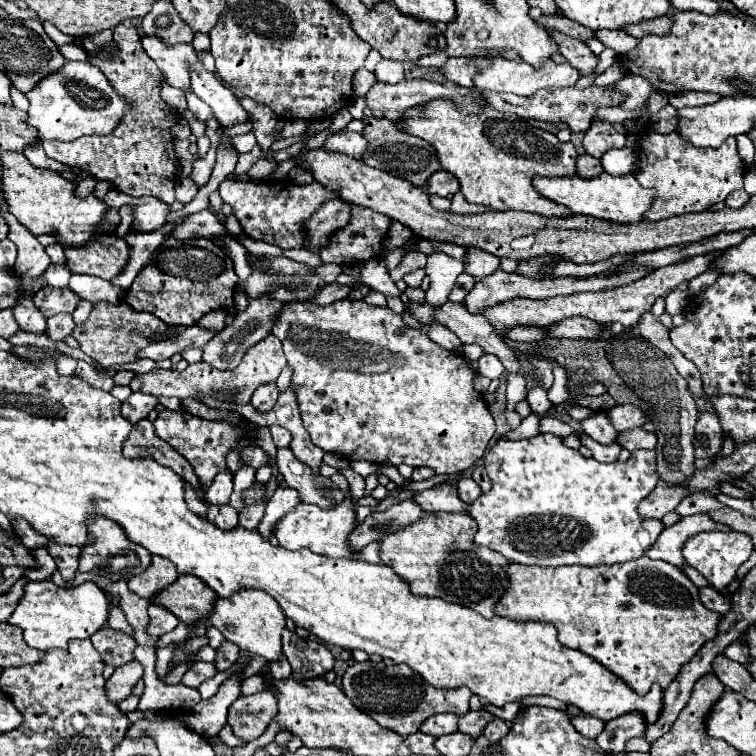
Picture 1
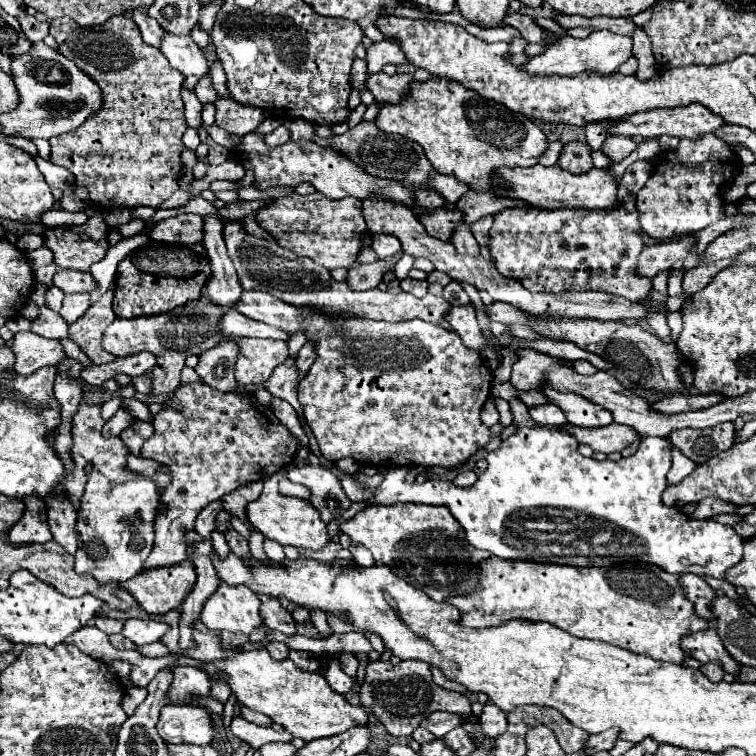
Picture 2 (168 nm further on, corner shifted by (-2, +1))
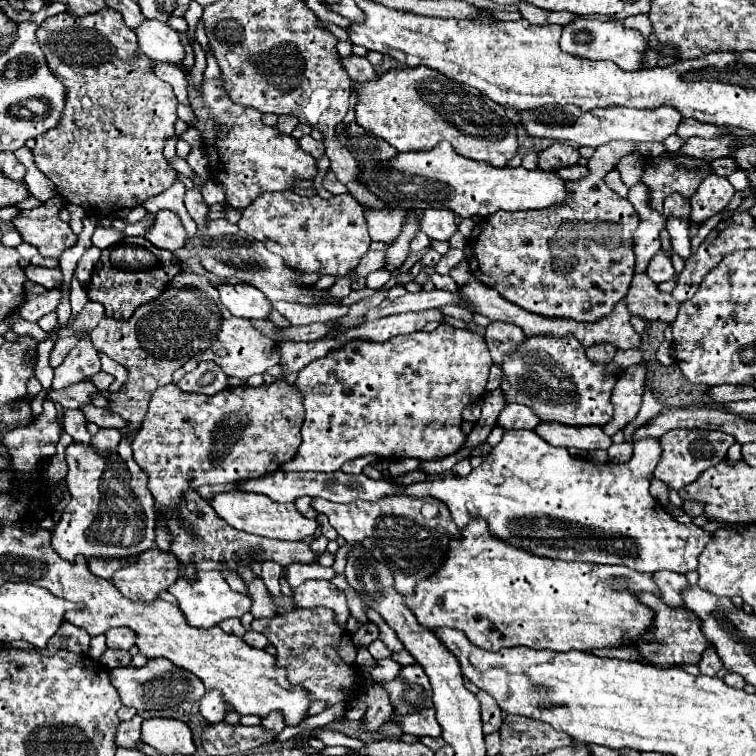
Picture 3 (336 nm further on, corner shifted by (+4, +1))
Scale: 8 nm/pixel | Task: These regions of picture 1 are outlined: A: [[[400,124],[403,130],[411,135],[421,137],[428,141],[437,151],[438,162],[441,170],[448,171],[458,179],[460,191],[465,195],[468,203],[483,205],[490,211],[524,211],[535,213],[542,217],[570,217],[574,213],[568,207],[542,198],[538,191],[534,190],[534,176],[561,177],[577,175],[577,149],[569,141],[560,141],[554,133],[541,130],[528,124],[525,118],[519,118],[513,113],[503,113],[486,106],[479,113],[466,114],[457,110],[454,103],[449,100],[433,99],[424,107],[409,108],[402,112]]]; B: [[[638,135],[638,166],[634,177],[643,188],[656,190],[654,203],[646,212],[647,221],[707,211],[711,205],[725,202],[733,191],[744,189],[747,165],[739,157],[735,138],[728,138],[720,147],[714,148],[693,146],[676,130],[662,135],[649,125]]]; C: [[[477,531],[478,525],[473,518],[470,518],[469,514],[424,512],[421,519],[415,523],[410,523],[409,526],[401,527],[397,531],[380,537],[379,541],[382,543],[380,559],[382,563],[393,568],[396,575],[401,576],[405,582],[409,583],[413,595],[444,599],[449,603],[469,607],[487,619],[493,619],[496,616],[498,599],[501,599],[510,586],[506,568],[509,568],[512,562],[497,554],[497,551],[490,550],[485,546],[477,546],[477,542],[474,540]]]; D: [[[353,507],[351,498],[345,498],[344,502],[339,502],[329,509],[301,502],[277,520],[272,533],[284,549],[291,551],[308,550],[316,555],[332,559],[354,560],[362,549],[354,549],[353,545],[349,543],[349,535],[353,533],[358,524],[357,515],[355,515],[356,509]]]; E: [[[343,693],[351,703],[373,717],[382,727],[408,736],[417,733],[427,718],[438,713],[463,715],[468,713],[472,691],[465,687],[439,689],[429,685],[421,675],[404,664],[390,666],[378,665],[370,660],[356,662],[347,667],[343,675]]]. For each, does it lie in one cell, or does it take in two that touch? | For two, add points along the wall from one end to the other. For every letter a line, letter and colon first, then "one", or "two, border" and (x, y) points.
A: one
B: one
C: one
D: one
E: one

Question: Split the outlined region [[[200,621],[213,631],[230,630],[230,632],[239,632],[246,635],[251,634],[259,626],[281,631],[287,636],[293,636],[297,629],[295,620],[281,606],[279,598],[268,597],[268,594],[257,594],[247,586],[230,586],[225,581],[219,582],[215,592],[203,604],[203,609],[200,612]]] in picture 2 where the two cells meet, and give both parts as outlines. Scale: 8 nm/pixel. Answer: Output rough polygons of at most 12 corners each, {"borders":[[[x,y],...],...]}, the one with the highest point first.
{"borders":[[[220,581],[200,621],[249,635],[262,626],[257,593]],[[257,594],[262,626],[293,636],[297,624],[279,598]]]}

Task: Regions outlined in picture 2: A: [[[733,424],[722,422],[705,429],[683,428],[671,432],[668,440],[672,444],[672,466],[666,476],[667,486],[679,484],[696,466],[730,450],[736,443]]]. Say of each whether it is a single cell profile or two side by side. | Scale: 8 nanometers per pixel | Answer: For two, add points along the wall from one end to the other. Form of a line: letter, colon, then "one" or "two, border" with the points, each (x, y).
A: two, border (672, 447), (678, 449), (697, 465)

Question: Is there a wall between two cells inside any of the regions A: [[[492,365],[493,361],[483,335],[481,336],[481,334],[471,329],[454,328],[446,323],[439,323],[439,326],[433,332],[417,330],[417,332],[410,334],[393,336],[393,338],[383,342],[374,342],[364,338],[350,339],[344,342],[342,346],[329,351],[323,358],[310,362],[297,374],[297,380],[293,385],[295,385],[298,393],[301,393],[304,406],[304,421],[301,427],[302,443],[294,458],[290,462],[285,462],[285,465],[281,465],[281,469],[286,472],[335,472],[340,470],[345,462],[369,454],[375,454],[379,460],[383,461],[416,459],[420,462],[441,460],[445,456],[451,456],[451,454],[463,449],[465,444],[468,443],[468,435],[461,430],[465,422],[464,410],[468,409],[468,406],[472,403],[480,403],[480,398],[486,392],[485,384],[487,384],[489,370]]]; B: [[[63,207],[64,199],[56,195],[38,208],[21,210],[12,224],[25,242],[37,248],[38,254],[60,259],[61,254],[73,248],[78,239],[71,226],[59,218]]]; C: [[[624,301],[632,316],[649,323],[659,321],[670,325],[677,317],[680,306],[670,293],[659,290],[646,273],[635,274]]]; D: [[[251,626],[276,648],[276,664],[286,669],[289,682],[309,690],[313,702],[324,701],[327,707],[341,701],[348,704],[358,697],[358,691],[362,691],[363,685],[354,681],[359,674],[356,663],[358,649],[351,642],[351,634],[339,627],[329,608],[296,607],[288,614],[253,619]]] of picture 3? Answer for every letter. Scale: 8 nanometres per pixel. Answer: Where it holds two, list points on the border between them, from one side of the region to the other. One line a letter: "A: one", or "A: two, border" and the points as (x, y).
A: one
B: one
C: one
D: one

